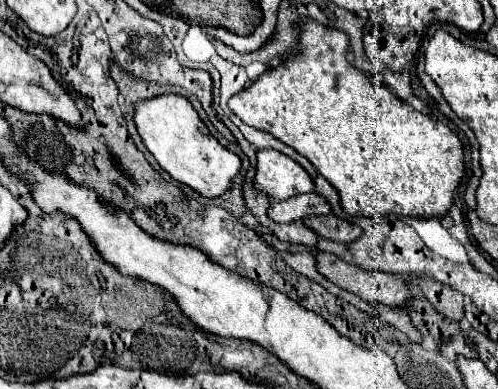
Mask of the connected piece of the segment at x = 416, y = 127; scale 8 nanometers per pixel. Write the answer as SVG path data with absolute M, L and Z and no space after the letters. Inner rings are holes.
M312 19L302 21L300 51L294 59L266 71L246 91L230 97L228 107L246 125L272 133L282 143L304 155L318 173L338 191L348 215L400 215L444 217L454 205L454 191L464 177L464 149L458 135L444 123L418 113L400 101L388 87L376 87L346 59L348 37Z

